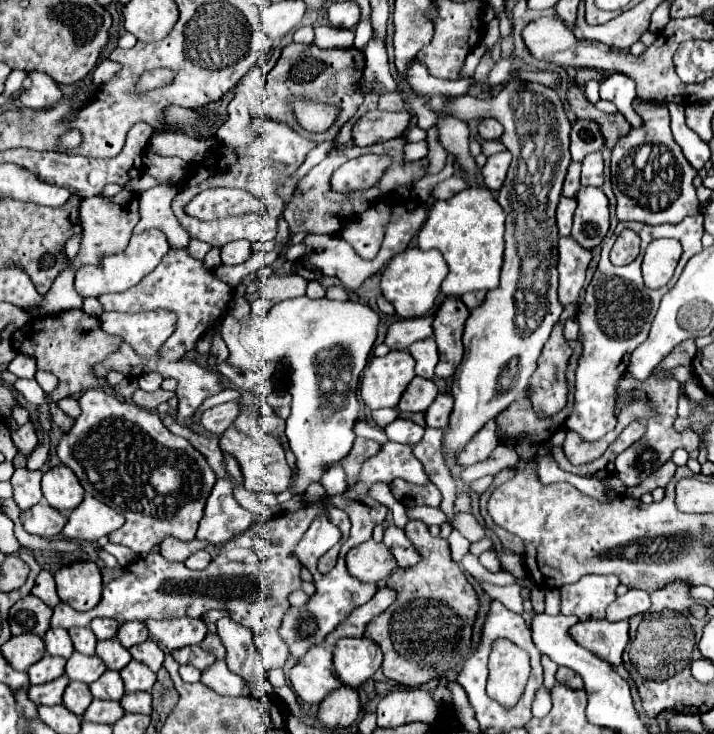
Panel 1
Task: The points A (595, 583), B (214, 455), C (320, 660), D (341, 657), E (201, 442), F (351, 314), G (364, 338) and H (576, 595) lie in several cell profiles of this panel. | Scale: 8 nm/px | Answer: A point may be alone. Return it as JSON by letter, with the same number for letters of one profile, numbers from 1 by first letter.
{"A":1,"B":2,"C":3,"D":4,"E":2,"F":5,"G":5,"H":1}

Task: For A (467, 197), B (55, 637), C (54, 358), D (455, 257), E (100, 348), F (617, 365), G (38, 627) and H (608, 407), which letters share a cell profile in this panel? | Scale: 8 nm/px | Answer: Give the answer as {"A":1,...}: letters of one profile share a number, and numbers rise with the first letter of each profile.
{"A":1,"B":2,"C":3,"D":1,"E":3,"F":4,"G":5,"H":4}

